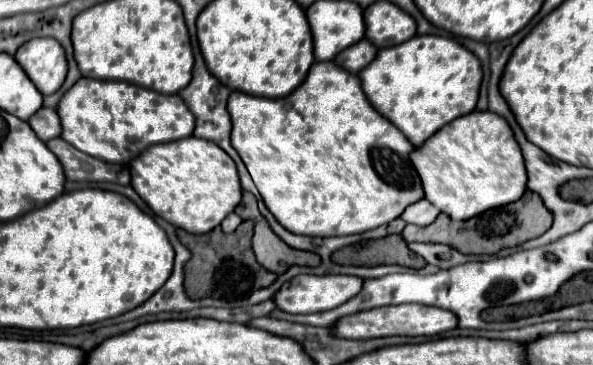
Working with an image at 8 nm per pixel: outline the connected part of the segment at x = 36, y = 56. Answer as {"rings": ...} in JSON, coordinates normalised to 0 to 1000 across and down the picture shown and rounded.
{"rings":[[[57,104],[34,126],[27,142],[27,170],[74,263],[91,258],[111,219],[111,148],[91,104]]]}

